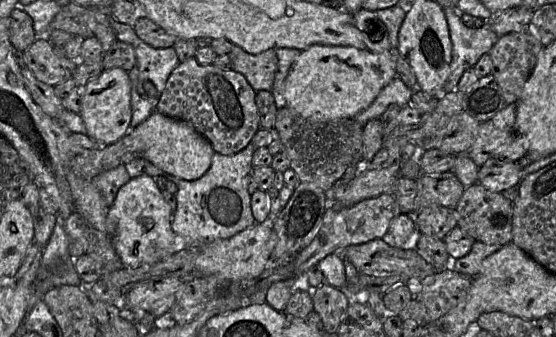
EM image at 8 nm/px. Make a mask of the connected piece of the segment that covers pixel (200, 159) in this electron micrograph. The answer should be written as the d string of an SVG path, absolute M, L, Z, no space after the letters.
M156 110L136 128L128 131L126 135L117 142L109 145L99 145L96 149L86 149L86 151L74 155L71 161L71 170L76 176L84 180L92 181L96 176L105 171L114 169L119 165L125 165L134 159L142 158L150 161L167 174L182 180L194 181L201 178L209 170L214 153L211 143L197 132L190 123L171 118Z

